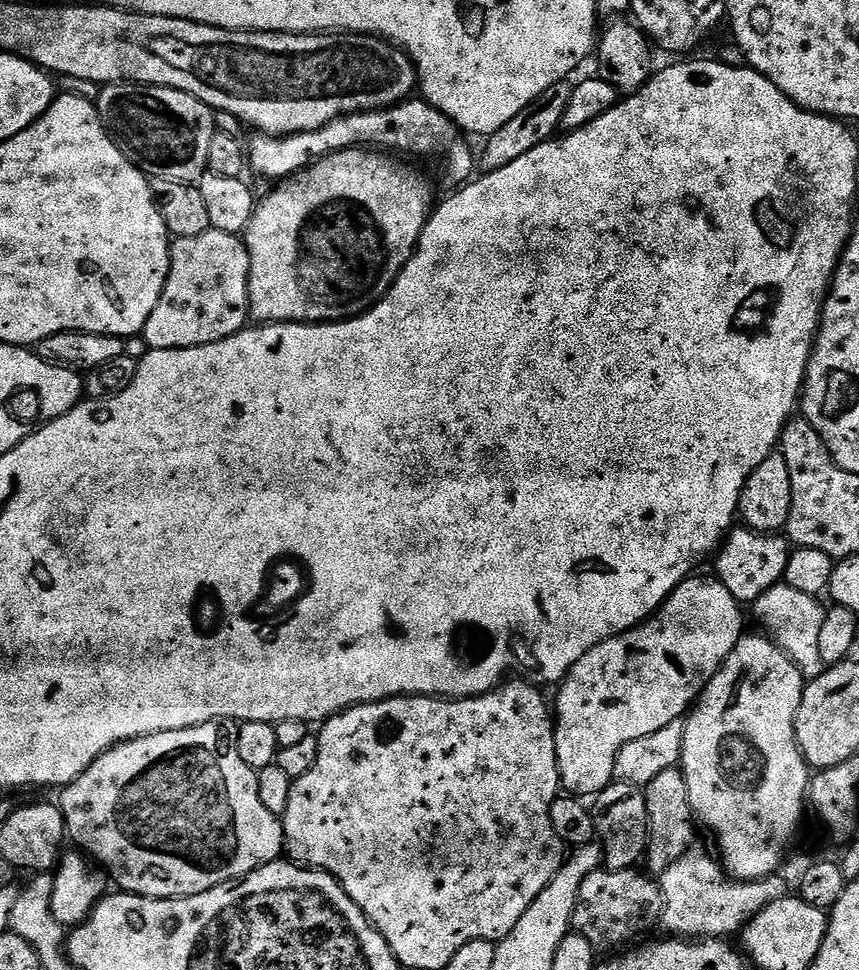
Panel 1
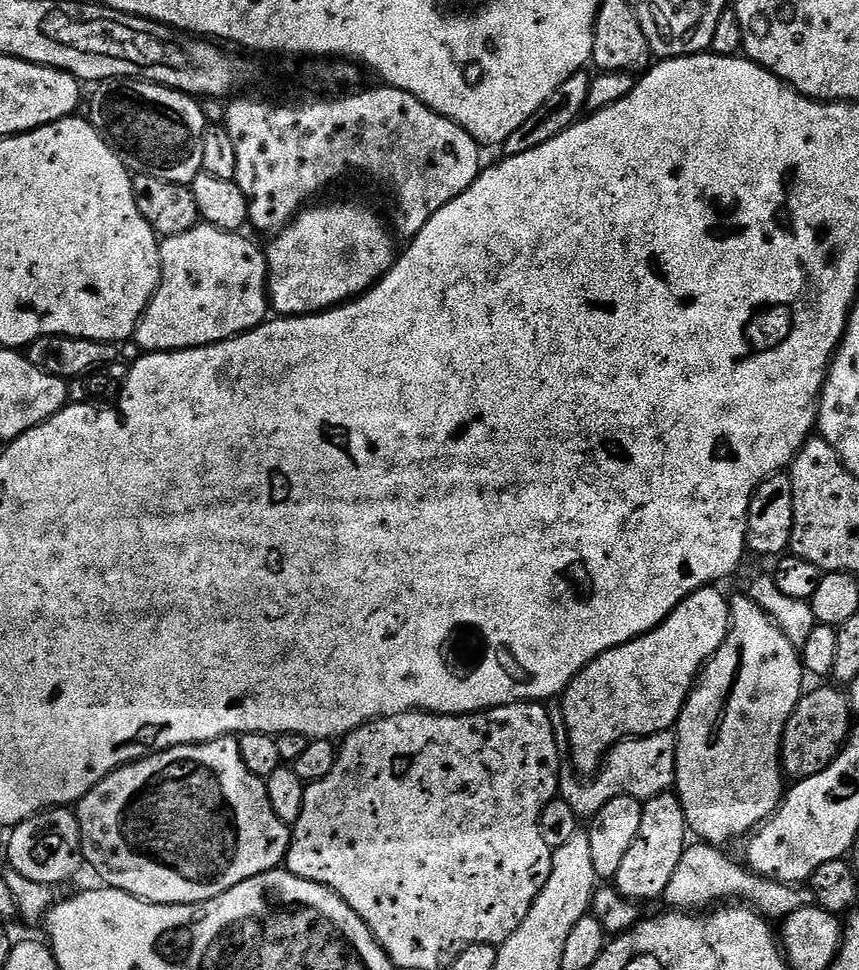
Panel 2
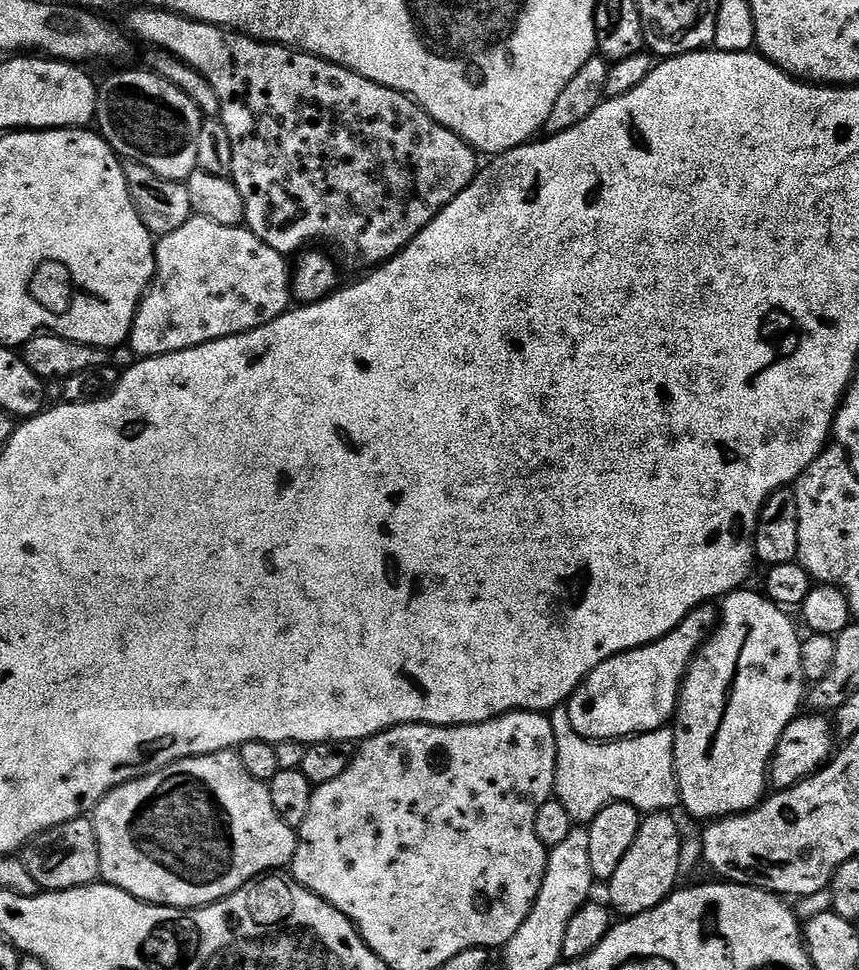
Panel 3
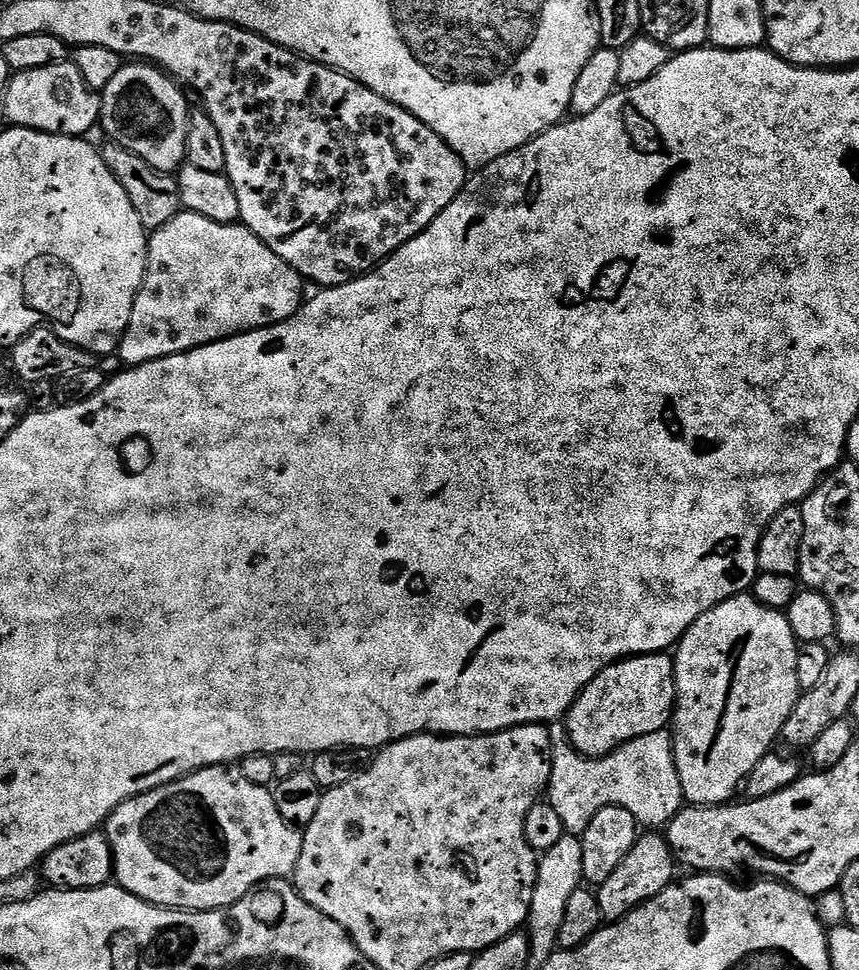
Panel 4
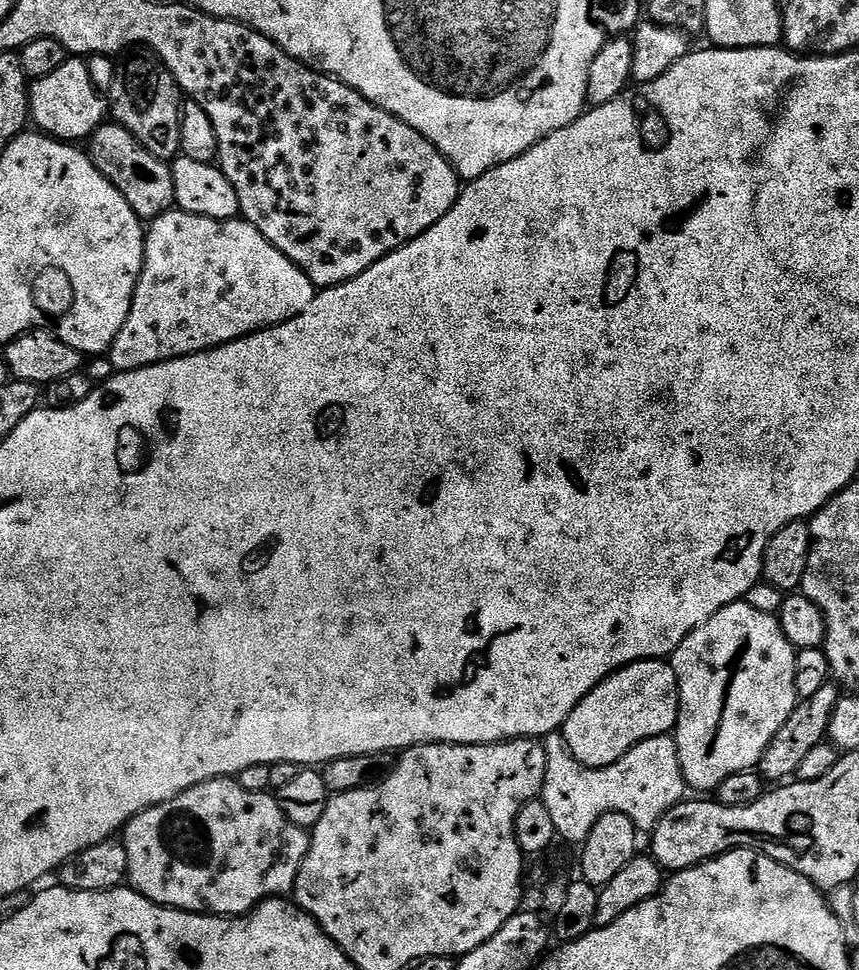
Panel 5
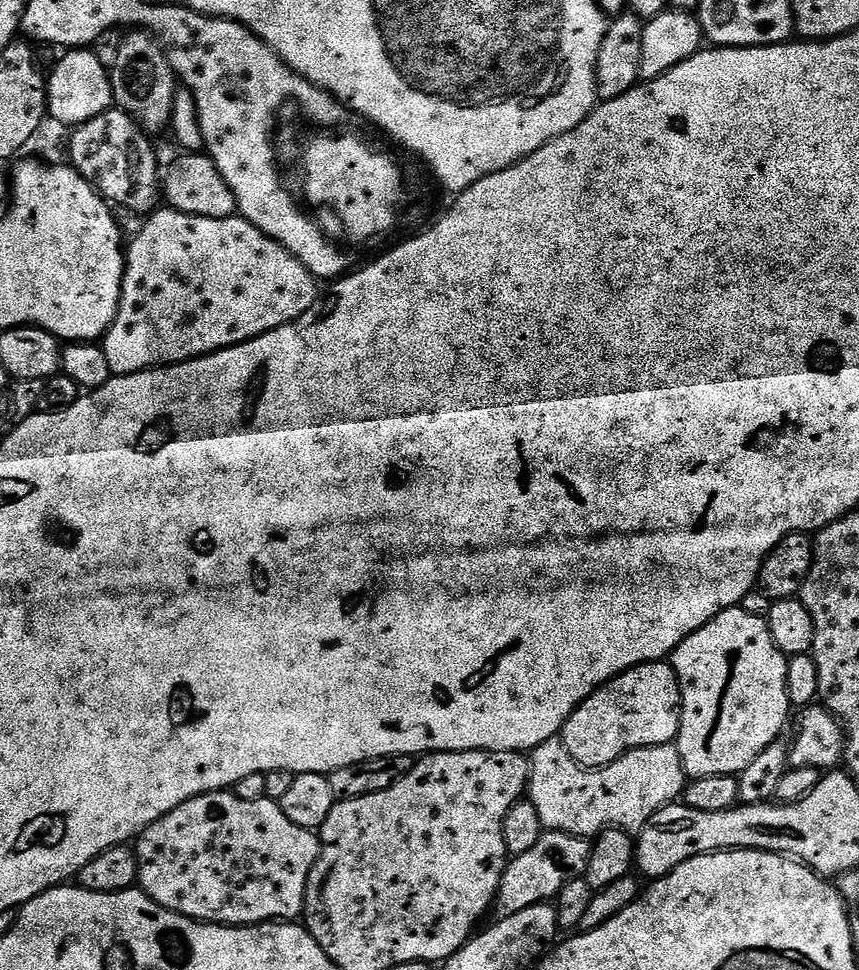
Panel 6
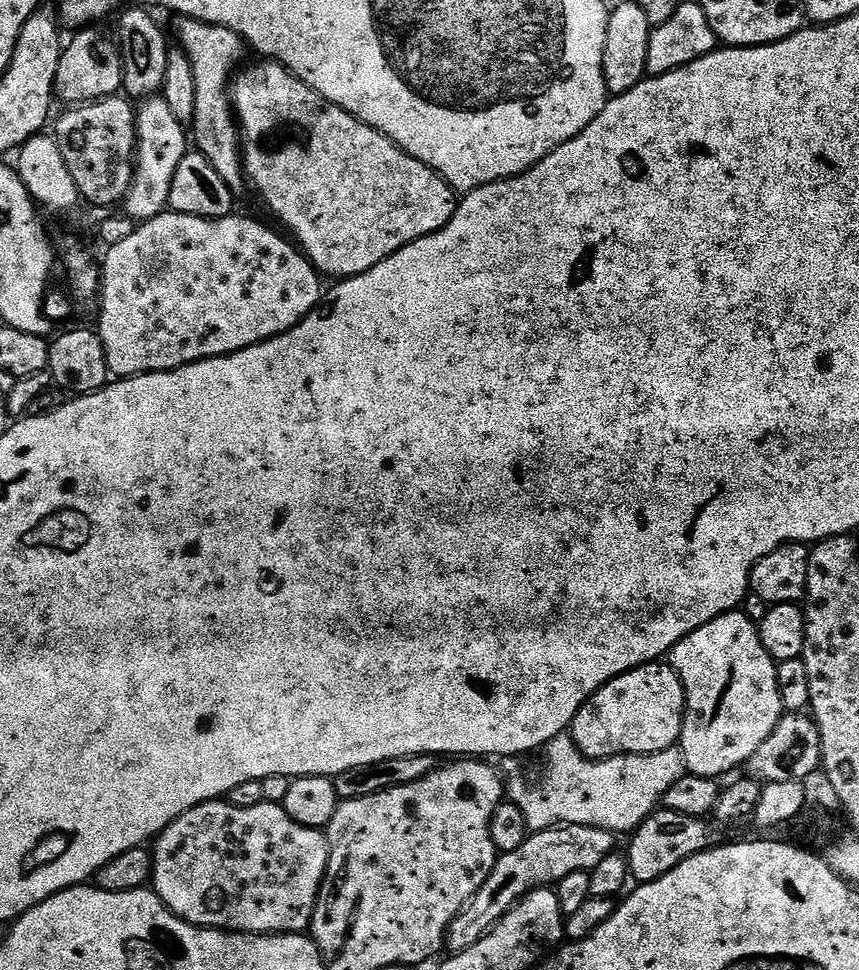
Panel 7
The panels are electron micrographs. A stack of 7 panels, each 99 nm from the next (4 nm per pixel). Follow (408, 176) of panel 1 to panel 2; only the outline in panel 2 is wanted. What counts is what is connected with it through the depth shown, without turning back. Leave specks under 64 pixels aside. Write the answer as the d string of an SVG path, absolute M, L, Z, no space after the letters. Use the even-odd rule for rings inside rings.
M348 200L319 204L301 210L286 227L271 237L272 245L267 245L268 298L271 311L281 317L311 316L347 304L357 296L370 292L396 262L398 247L392 241L393 233L390 228L388 233L388 228L378 213L371 212L364 204L351 204Z

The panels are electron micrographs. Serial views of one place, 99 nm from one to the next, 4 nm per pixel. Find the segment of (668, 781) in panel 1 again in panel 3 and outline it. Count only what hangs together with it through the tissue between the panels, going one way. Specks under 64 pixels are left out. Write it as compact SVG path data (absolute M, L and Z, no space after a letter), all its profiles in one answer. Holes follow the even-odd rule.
M671 811L650 812L641 819L638 834L622 858L618 870L606 882L607 903L617 917L627 918L654 910L673 892L680 876L680 828Z

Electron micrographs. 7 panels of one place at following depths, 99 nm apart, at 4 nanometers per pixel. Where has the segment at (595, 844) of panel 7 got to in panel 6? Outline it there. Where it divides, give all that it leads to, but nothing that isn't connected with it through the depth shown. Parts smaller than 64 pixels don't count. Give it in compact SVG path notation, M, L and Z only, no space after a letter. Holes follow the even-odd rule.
M545 831L542 838L526 854L513 856L502 874L496 904L504 916L513 916L535 904L551 901L570 882L587 877L588 863L592 853L591 839L566 834L565 832Z

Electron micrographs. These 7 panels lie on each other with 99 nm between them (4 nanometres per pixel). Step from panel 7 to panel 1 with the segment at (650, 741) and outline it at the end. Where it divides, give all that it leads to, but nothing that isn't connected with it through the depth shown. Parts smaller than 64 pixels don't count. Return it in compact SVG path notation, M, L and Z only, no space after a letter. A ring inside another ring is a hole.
M685 578L678 587L672 591L666 598L666 602L653 615L649 616L643 624L623 632L617 636L612 636L609 640L604 640L594 650L582 654L578 662L568 671L559 685L560 697L554 700L554 720L556 726L556 753L558 754L558 766L560 767L560 783L565 793L571 794L577 798L595 798L600 793L607 790L608 785L613 783L616 775L616 759L626 742L634 742L634 738L646 738L646 734L654 734L654 730L662 730L662 726L670 726L677 723L695 705L700 699L701 692L708 683L714 678L717 670L724 665L726 658L738 646L744 628L744 616L740 613L742 608L741 601L726 590L726 586L721 580L709 578L709 580L696 580L697 578Z

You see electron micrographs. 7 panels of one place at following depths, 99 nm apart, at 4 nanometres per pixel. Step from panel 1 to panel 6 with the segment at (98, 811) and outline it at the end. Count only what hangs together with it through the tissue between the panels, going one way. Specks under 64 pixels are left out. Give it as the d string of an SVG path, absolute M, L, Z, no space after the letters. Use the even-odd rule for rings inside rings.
M225 790L222 792L207 792L201 796L190 798L186 802L182 802L182 806L170 810L170 814L158 818L158 822L154 822L149 828L140 833L135 841L134 851L136 861L140 867L139 887L151 900L158 902L166 910L177 912L191 920L203 920L206 924L243 926L245 924L267 924L269 922L292 922L303 913L310 870L314 870L314 866L318 862L320 838L311 828L294 826L294 822L290 822L290 818L286 818L286 814L282 814L277 801L265 798L258 802L242 802L242 798L238 798L235 791Z

